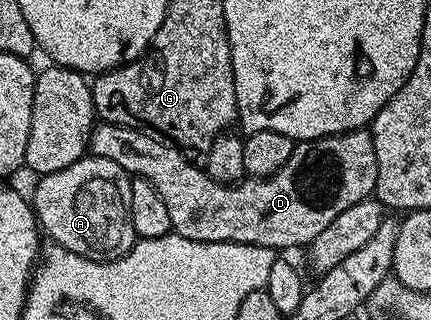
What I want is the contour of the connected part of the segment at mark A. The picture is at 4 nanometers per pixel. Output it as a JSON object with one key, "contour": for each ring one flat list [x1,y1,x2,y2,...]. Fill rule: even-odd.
{"contour":[[90,154,85,158,76,160,76,164,68,164,68,168,60,168,60,172,52,172,51,174,43,174,37,179,38,183,34,186,34,198,32,197,32,209,34,217,38,219,39,227,50,237,49,241,55,246,63,246,68,252,79,254,85,258,91,258,97,262,113,262,116,258,123,258,128,251,136,245,136,235,132,228,132,216,130,215,130,201,132,200,132,188,130,187,131,175,127,174,124,168,120,168,120,164,116,164,116,160,108,160,104,156,96,156]]}

